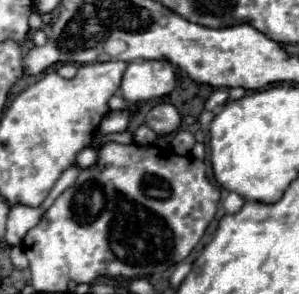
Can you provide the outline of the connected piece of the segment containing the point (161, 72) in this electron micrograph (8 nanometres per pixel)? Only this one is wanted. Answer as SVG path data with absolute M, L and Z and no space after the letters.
M134 61L122 77L122 97L128 103L160 99L176 87L176 71L170 61Z

